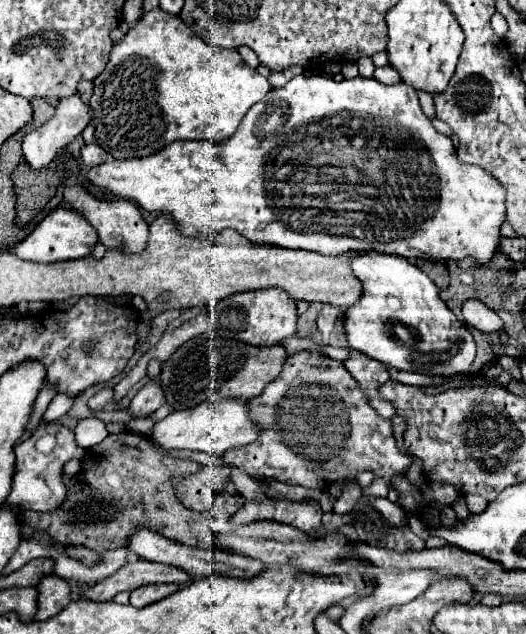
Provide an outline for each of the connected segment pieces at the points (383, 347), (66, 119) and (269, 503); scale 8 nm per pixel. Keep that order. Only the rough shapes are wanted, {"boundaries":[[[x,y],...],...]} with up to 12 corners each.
{"boundaries":[[[352,258],[348,346],[452,376],[476,342],[410,260]],[[80,96],[58,100],[56,116],[26,134],[24,162],[46,168],[88,126]],[[264,500],[244,504],[234,524],[280,522],[312,534],[320,528],[316,502]]]}

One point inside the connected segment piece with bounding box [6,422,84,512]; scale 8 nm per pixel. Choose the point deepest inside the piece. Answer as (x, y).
(38, 486)

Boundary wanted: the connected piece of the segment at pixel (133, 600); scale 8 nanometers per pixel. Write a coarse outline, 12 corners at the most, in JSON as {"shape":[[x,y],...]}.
{"shape":[[150,584],[130,592],[130,604],[144,608],[170,594],[178,584]]}

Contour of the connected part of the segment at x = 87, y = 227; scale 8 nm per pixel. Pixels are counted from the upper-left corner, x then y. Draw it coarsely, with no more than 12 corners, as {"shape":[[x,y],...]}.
{"shape":[[74,210],[50,212],[24,242],[22,260],[86,258],[98,232]]}

